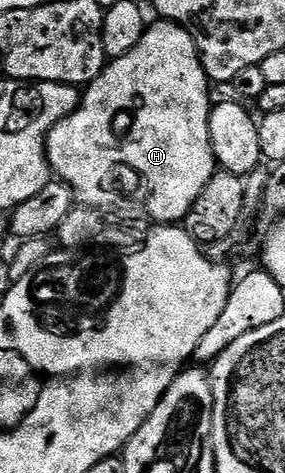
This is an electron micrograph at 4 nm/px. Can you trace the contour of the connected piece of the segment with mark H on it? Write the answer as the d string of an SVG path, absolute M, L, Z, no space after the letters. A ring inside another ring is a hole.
M159 19L158 24L151 23L147 27L144 38L140 38L140 42L136 42L136 46L132 46L132 50L128 54L124 54L120 58L110 60L106 67L102 69L100 75L94 79L91 84L85 85L84 91L81 93L78 108L72 113L65 116L54 129L50 131L46 139L46 158L50 163L51 173L61 183L69 184L75 193L90 192L94 188L94 184L110 184L114 179L130 180L133 176L139 176L142 179L142 192L146 197L141 197L141 212L137 215L139 222L146 228L143 231L143 238L140 247L144 250L150 248L150 240L153 236L159 236L161 232L165 234L174 234L177 227L174 224L185 221L186 216L192 210L192 206L196 202L196 198L200 198L200 194L204 194L204 186L208 186L210 179L214 177L216 171L216 161L214 159L214 151L212 150L212 142L210 141L210 109L212 107L212 99L210 100L210 92L208 81L206 79L206 71L202 65L202 59L198 57L198 47L194 45L194 39L188 34L188 30L184 30L179 24L174 24L171 20ZM118 116L127 116L130 119L130 129L127 130L126 136L121 136L114 129L114 123L117 122Z

